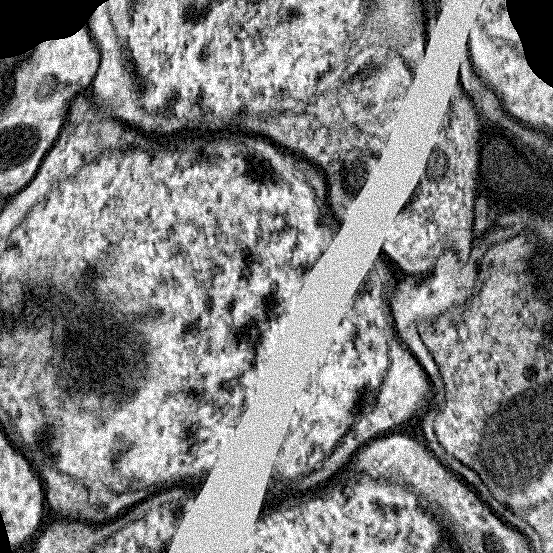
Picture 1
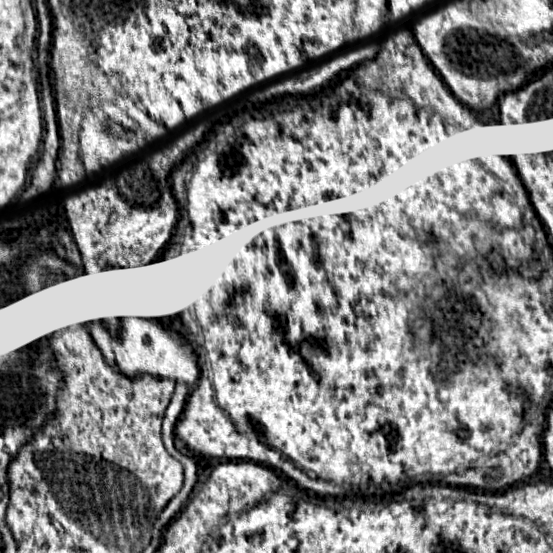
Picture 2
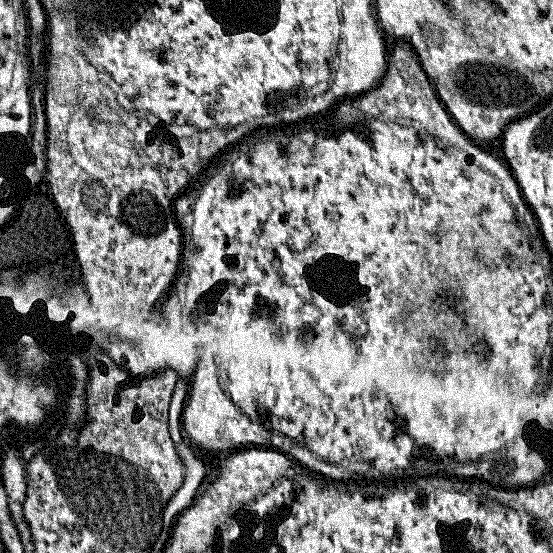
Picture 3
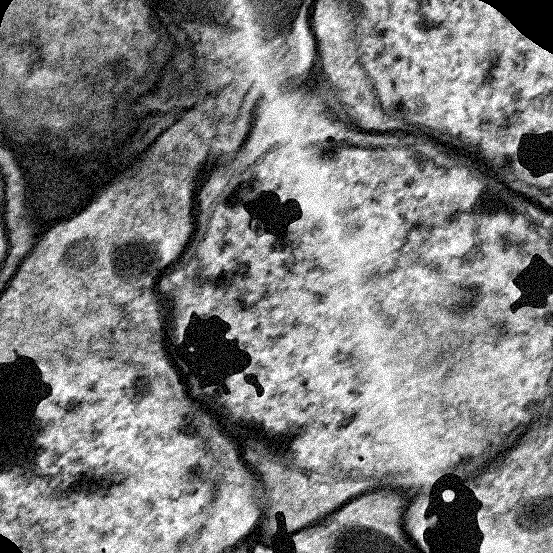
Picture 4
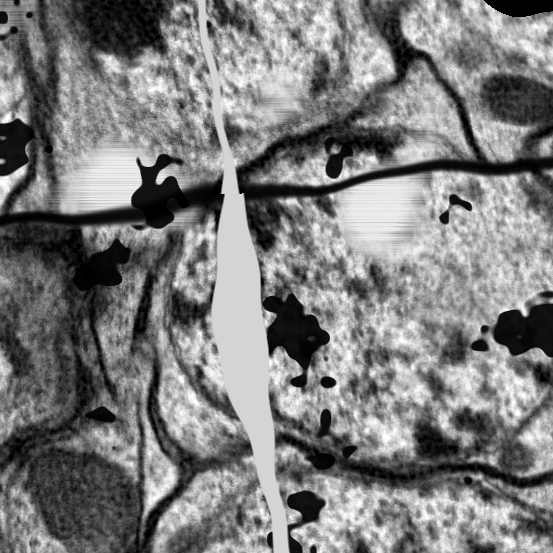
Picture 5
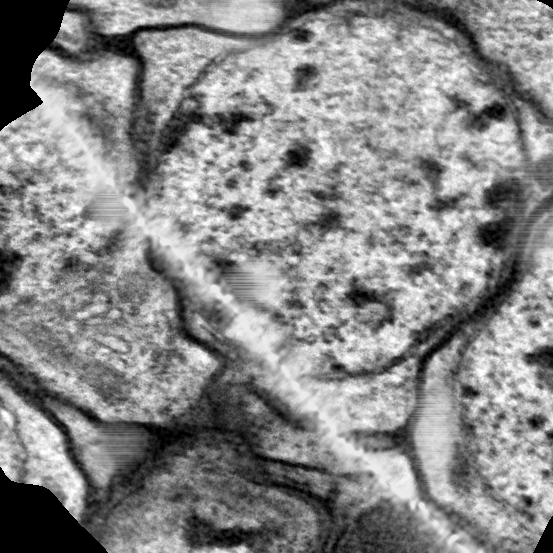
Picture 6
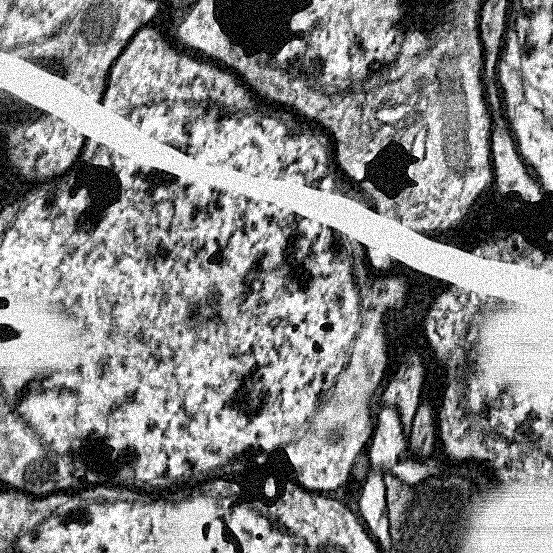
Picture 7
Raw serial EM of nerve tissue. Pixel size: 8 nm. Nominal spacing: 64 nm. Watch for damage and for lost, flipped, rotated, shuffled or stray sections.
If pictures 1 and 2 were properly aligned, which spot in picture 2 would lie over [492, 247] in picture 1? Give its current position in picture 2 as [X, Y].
[58, 262]

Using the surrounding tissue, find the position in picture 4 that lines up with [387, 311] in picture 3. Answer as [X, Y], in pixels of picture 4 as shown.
[398, 314]

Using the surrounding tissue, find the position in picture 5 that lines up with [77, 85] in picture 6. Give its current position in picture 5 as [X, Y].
[343, 36]

